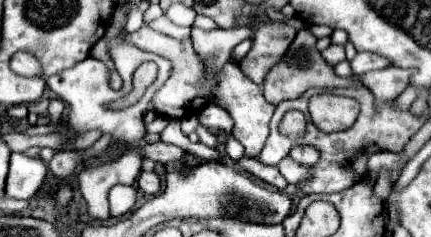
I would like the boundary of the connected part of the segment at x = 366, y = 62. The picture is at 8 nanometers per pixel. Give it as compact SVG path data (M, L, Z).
M358 52L356 58L350 62L350 66L354 68L354 74L366 74L366 72L372 72L372 70L382 70L382 68L388 68L390 66L390 60L380 56L380 54L374 54L374 52Z

